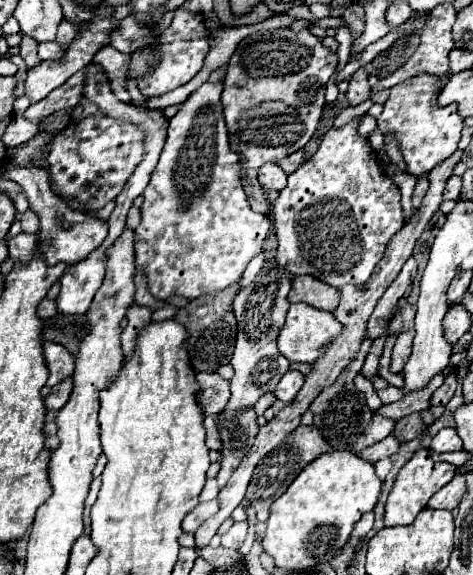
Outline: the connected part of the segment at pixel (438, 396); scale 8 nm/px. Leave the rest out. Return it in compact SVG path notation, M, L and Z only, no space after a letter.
M449 372L445 384L443 384L435 394L433 394L431 406L445 406L445 404L453 398L455 388L457 388L457 372Z

